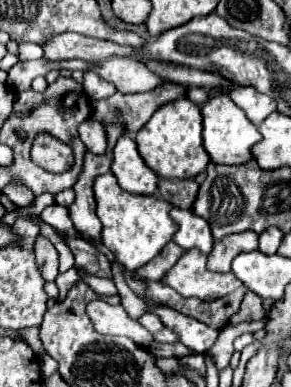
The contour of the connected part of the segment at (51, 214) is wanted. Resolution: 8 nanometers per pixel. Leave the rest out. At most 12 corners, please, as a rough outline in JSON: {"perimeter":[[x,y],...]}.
{"perimeter":[[47,206],[40,218],[44,223],[72,237],[80,233],[70,223],[68,209]]}

